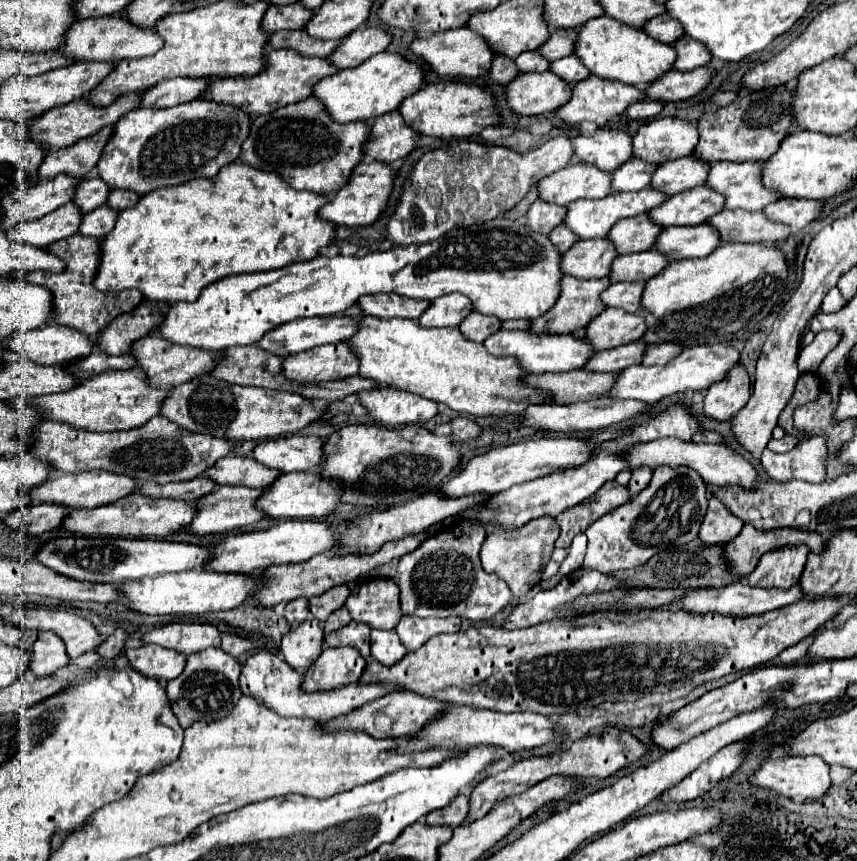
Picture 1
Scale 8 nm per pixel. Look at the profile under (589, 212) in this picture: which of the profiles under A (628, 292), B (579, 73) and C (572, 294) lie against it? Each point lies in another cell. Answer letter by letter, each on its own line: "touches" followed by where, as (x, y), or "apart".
A: apart
B: apart
C: apart

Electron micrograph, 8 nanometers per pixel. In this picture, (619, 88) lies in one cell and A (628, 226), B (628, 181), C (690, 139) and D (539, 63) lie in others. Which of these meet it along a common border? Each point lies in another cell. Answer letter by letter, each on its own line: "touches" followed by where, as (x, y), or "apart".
A: apart
B: apart
C: apart
D: apart

